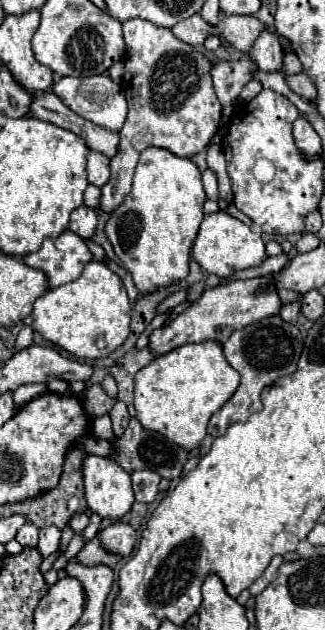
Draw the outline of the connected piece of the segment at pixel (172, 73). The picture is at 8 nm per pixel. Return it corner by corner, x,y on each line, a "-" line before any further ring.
134,18
124,22
122,28
126,40
126,72
120,84
128,100
128,118
120,130
118,152
110,160
110,182
102,186
100,208
104,212
112,212
130,192
132,174
144,148
166,148
176,156
192,158
210,144
222,116
222,108
210,80
210,70
214,66
212,60
194,46
178,40
170,28
158,28
148,20

